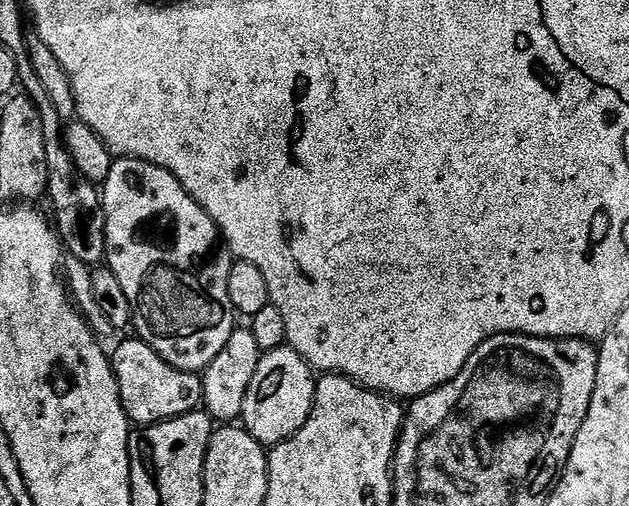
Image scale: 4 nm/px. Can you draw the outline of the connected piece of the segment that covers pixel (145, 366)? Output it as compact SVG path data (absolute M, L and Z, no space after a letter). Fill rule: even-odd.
M131 340L122 342L110 353L122 407L129 422L136 427L147 427L197 412L204 404L204 382L201 374L176 369L144 341Z

